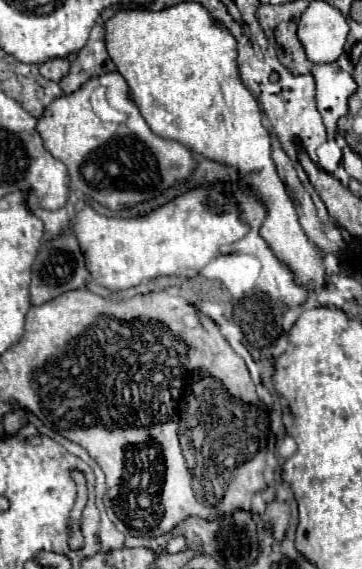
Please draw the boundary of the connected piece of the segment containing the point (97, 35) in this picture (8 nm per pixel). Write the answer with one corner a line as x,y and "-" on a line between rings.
95,24
85,48
77,54
77,60
71,64
69,74
59,82
65,94
73,94
79,90
87,80
103,76
107,72
115,72
115,64
111,62
107,48
105,48
105,28

